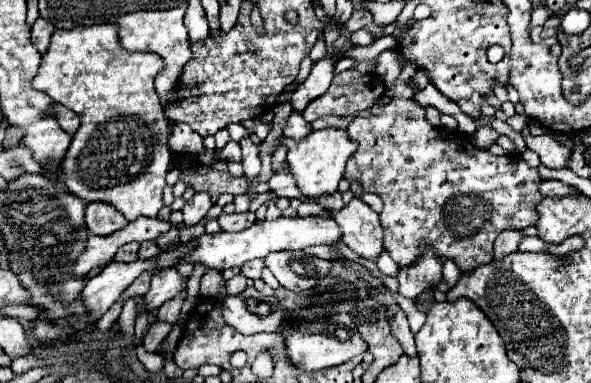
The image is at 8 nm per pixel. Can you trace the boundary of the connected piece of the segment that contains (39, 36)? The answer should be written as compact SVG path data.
M39 18L33 28L31 28L33 36L31 36L31 42L37 46L39 54L43 56L47 50L49 50L49 40L51 40L51 34L55 32L55 26L51 22L45 22L43 18Z

